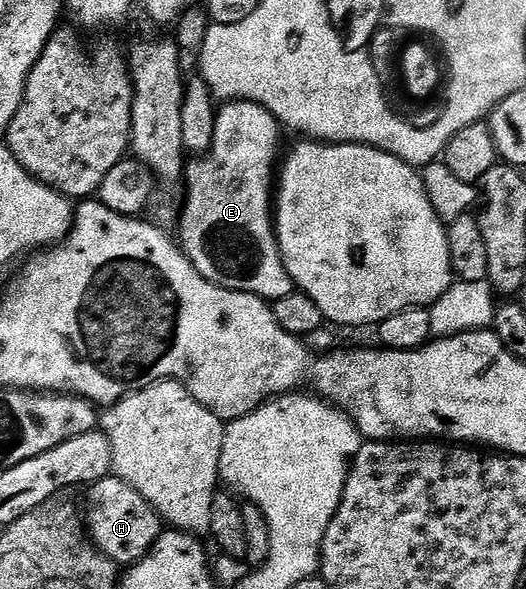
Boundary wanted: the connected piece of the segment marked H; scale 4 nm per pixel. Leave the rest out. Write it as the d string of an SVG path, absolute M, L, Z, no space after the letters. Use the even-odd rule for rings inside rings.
M101 479L86 491L89 492L85 495L85 503L83 502L83 522L93 546L118 565L138 563L163 533L161 516L122 479Z

